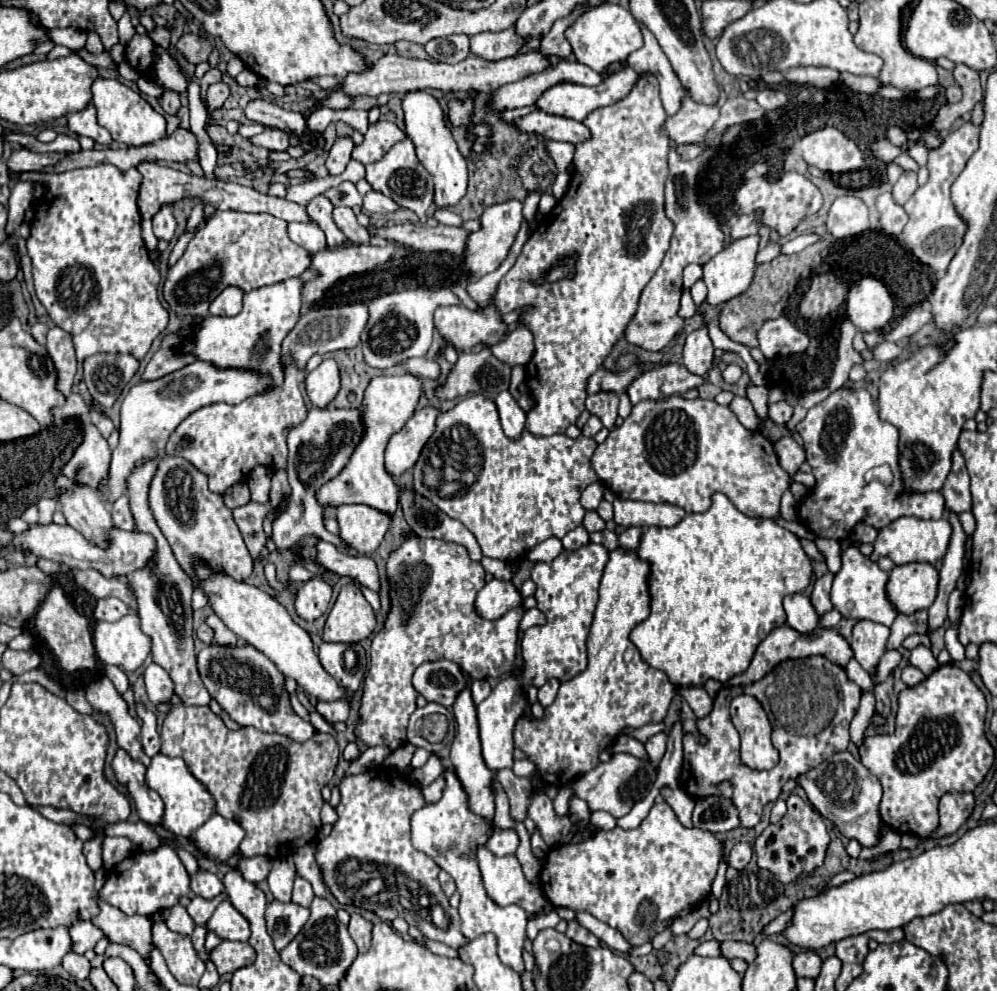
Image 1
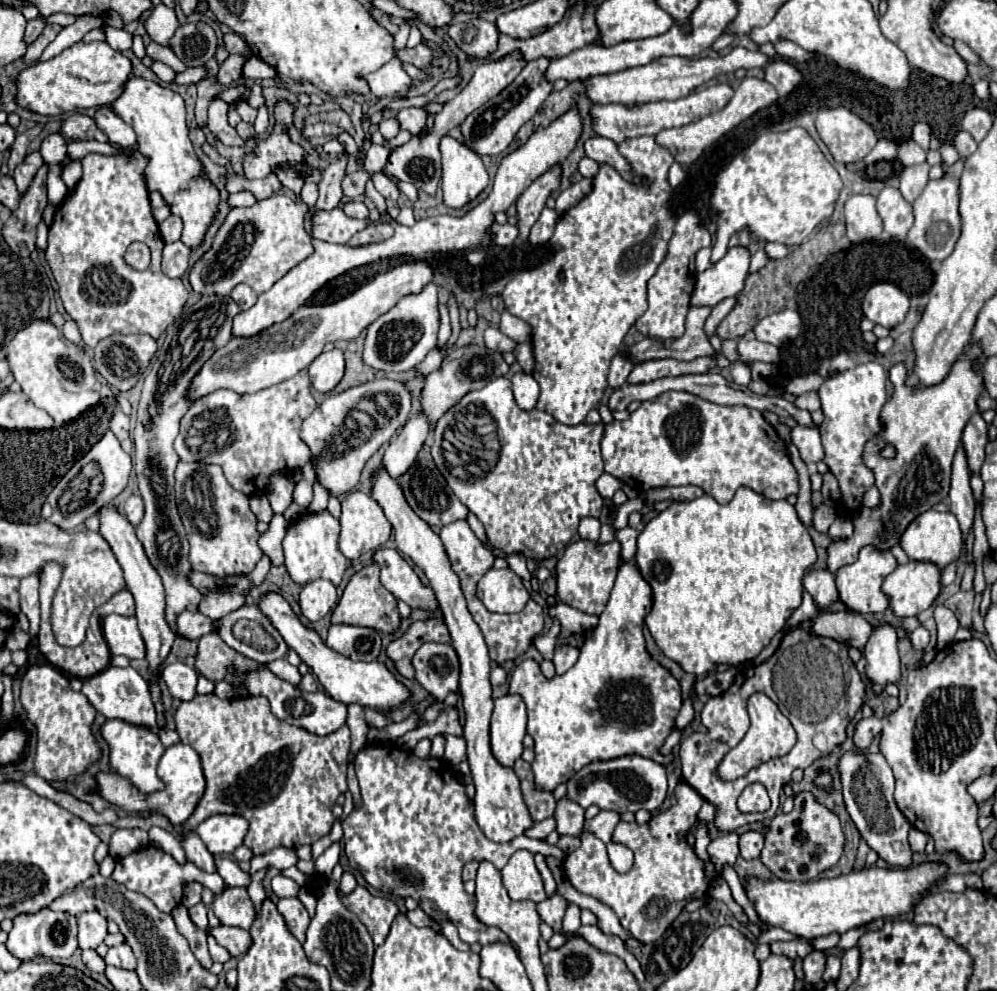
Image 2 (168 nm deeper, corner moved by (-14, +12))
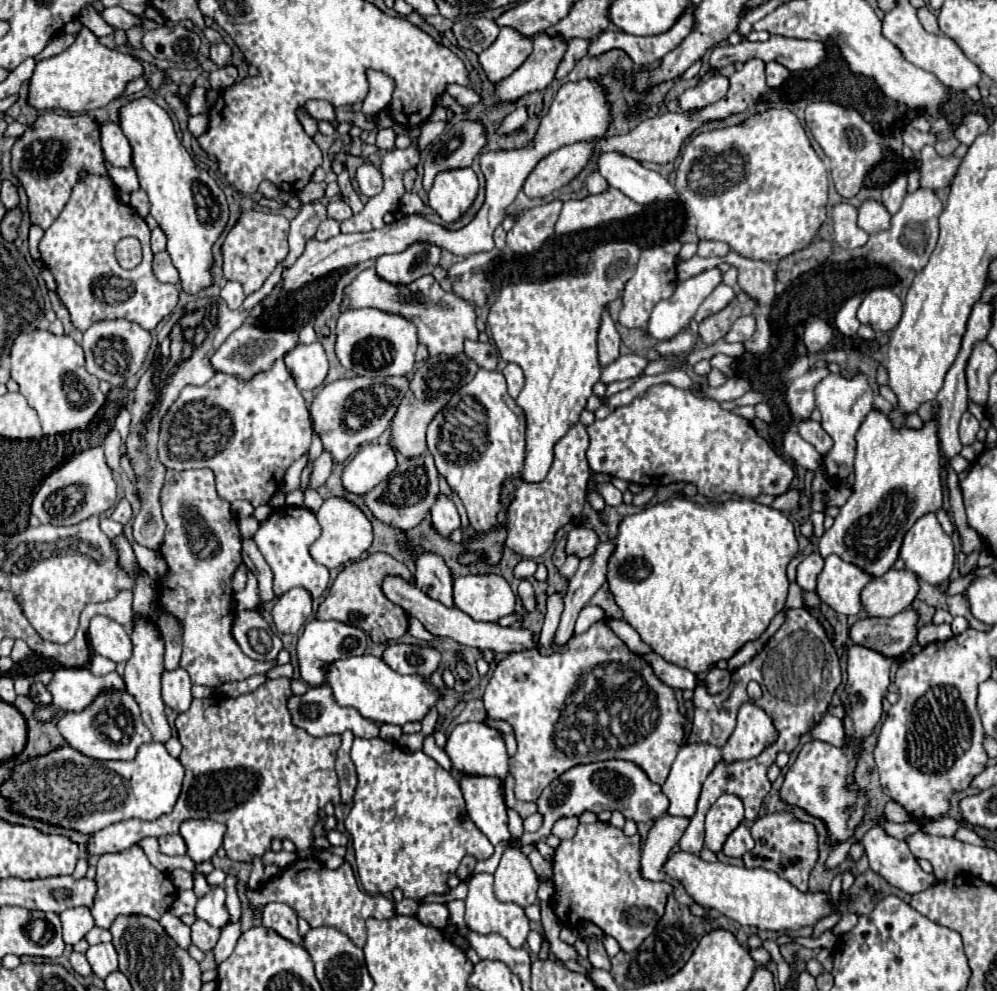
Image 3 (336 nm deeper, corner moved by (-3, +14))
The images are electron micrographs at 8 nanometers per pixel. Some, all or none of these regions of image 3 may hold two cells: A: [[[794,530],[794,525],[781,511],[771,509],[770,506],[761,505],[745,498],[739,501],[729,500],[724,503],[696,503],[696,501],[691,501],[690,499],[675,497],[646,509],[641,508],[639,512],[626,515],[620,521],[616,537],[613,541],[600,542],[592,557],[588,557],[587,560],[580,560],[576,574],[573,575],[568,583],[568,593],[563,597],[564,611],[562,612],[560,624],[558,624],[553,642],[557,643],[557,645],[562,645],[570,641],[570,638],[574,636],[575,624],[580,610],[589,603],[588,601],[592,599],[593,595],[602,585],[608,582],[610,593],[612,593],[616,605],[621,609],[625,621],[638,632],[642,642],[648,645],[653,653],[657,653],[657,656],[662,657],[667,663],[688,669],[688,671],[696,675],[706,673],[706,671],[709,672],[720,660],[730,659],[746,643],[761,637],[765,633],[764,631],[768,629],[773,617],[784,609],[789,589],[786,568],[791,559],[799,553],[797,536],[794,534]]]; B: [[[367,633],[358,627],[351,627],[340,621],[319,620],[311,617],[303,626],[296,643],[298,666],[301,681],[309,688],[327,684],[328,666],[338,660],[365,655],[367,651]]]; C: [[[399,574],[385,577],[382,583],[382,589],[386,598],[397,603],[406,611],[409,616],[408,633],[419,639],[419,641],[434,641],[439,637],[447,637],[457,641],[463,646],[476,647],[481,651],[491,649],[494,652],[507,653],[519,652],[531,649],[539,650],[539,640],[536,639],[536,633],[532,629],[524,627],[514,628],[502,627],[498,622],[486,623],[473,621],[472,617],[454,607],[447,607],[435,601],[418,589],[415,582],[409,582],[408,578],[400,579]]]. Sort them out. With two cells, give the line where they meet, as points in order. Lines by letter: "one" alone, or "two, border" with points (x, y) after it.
A: two, border (613, 541), (612, 552), (607, 560), (606, 581)
B: one
C: two, border (409, 618), (412, 616), (417, 618), (436, 636)

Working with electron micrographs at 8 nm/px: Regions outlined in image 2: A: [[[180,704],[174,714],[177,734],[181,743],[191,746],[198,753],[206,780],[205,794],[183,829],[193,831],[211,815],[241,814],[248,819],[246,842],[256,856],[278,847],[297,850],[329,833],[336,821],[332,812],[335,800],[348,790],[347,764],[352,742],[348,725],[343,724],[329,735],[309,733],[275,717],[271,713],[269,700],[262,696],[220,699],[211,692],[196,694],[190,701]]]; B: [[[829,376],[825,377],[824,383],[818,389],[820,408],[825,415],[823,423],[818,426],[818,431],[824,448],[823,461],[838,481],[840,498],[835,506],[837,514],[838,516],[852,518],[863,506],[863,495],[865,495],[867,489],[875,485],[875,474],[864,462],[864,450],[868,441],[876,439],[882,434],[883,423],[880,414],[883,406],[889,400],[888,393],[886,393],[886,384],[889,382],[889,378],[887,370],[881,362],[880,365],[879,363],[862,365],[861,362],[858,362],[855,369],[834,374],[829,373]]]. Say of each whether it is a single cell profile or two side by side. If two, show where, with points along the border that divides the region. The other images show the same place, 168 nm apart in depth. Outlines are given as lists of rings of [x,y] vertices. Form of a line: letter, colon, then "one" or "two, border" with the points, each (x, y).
A: one
B: one

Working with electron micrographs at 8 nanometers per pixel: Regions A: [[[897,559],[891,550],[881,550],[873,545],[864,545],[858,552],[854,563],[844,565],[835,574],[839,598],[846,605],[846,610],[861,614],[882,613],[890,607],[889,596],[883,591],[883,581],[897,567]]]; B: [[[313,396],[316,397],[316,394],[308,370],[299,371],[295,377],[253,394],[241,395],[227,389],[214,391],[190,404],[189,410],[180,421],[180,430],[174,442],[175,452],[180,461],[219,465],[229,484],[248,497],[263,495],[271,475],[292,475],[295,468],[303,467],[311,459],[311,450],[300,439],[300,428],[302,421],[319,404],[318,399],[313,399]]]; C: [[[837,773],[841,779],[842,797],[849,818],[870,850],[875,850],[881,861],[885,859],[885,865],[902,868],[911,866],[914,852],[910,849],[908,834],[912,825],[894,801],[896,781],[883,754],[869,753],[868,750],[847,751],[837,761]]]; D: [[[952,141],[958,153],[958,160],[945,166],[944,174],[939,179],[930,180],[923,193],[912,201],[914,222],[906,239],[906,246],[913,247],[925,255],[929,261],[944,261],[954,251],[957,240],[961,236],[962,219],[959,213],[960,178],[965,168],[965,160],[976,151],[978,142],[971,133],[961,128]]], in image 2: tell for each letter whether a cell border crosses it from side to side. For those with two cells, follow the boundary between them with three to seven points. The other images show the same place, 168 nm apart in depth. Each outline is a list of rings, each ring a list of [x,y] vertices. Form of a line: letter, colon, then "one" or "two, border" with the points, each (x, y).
A: one
B: one
C: one
D: one

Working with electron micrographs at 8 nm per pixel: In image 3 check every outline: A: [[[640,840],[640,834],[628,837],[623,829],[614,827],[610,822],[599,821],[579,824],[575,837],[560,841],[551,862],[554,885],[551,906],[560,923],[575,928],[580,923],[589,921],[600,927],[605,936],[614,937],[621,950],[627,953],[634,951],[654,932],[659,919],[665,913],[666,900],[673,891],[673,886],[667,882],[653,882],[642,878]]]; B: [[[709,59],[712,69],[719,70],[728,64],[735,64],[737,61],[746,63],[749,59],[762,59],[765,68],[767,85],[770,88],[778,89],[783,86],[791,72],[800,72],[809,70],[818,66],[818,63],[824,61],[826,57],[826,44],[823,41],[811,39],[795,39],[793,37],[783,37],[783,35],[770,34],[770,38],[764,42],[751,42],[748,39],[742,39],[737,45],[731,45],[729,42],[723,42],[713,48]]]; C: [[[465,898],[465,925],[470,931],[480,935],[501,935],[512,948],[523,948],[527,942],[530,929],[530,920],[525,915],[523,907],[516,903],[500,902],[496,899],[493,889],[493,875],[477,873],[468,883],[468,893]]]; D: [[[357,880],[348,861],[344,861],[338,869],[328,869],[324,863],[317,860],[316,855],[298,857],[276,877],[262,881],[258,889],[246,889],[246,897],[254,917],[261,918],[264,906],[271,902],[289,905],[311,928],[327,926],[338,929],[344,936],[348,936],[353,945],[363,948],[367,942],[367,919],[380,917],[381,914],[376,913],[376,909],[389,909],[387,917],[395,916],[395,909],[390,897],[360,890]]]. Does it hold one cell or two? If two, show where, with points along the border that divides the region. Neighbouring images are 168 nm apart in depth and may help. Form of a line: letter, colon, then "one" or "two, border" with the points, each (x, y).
A: one
B: two, border (764, 63), (775, 60), (791, 71)
C: one
D: one

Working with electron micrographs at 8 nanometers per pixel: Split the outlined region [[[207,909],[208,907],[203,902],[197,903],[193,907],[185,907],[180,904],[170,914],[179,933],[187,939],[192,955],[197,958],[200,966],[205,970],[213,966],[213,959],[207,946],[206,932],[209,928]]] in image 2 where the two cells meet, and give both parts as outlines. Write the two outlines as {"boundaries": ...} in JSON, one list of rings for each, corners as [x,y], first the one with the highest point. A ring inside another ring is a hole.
{"boundaries":[[[[203,902],[193,905],[193,907],[188,907],[188,914],[191,921],[193,921],[197,927],[206,931],[209,928],[207,909],[208,907],[206,907]]],[[[178,905],[170,915],[175,921],[179,933],[187,939],[192,955],[197,958],[200,966],[205,970],[211,968],[213,966],[213,959],[208,951],[207,931],[197,927],[197,925],[191,921],[188,914],[188,907],[185,907],[185,905]]]]}

